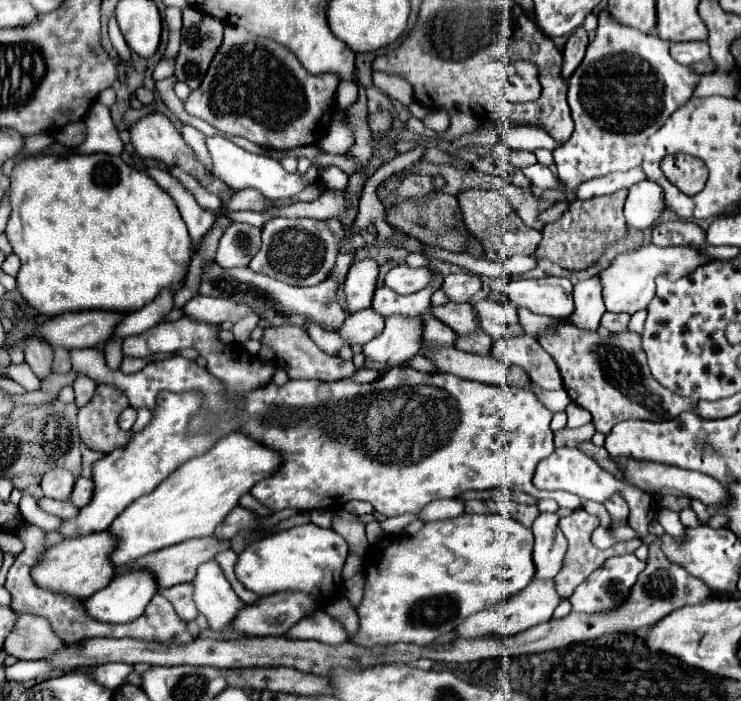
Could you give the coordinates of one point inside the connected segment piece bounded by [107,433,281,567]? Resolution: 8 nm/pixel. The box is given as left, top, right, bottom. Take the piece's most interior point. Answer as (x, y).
(194, 499)

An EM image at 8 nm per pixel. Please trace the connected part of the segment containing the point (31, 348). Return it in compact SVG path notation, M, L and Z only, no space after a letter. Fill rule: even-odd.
M27 337L23 343L25 351L25 361L31 367L31 371L43 381L49 377L51 371L51 361L53 361L53 349L45 341L39 341L37 337Z

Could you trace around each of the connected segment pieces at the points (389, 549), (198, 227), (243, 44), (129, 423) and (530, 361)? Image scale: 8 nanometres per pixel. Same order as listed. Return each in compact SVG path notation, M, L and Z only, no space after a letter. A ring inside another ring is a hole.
M463 513L455 519L425 523L423 529L415 535L393 535L381 539L365 553L365 589L363 599L357 607L359 629L355 635L349 637L349 641L363 647L395 643L429 645L439 635L453 631L469 615L499 605L509 595L525 589L535 575L531 551L531 529L499 513Z
M149 167L147 175L153 177L159 183L159 187L165 189L175 199L179 213L189 229L189 235L193 239L193 249L195 249L195 245L199 243L199 237L203 237L211 229L217 215L207 209L201 209L197 201L193 199L193 195L183 185L179 185L179 181L169 171L163 171L159 167Z
M229 25L225 27L223 43L215 53L203 83L187 97L185 111L189 115L207 121L223 135L243 135L245 139L261 147L287 151L303 145L317 145L323 139L329 127L329 119L335 111L337 85L339 85L339 75L335 73L311 75L287 47L275 43L273 39L251 35L243 27Z
M129 407L127 411L123 411L123 413L119 415L119 427L121 427L123 431L129 431L129 429L133 427L135 419L137 419L137 411L135 411L133 407Z
M531 335L499 339L493 345L493 355L509 365L525 369L525 373L543 389L563 389L555 361L551 361L549 353Z

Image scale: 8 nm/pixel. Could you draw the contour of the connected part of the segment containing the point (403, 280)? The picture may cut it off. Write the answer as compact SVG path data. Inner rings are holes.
M399 265L393 267L387 277L385 277L385 285L391 287L393 291L401 293L401 295L409 295L415 291L425 289L427 285L431 285L431 271L429 267L409 267L409 265Z

